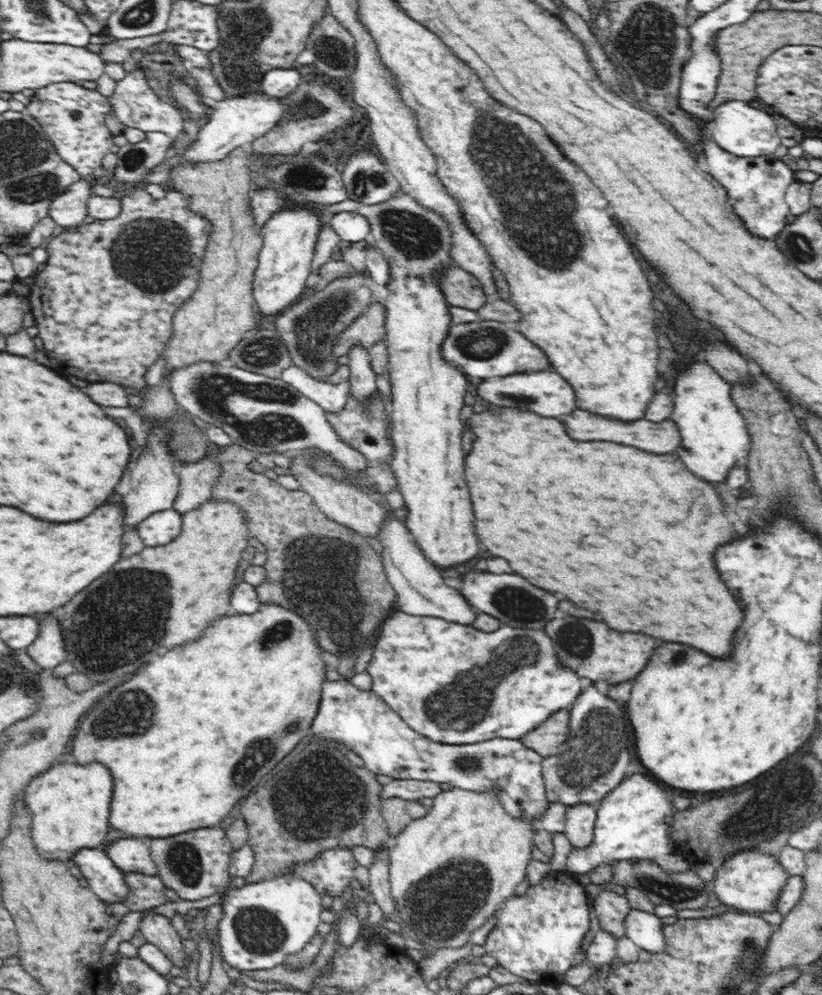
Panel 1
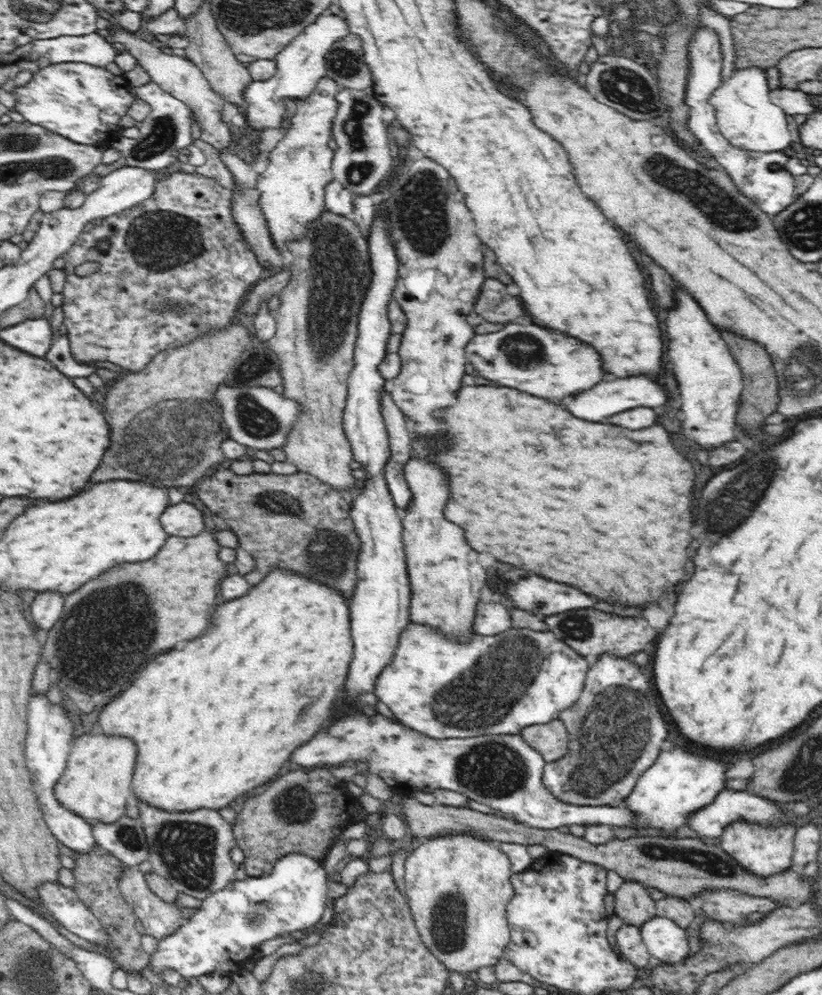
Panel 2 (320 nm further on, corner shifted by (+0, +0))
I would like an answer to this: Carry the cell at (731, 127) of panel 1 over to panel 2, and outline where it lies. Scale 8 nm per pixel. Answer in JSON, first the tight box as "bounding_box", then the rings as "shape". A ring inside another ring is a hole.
{"bounding_box":[709,67,793,153],"shape":[[[760,67],[735,69],[731,77],[710,95],[709,103],[715,108],[717,125],[722,136],[738,148],[769,153],[793,150],[790,130],[786,122],[786,113],[776,106],[770,98],[768,76]]]}

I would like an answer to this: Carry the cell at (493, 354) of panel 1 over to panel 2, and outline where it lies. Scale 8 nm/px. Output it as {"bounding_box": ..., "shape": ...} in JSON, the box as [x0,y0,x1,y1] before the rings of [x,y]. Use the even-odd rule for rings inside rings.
{"bounding_box":[465,323,606,404],"shape":[[[506,323],[493,333],[475,334],[465,347],[466,360],[474,364],[484,378],[500,386],[546,398],[554,404],[590,390],[606,378],[602,358],[592,346],[586,346],[584,342],[578,342],[558,330],[536,326],[536,323],[527,326]]]}

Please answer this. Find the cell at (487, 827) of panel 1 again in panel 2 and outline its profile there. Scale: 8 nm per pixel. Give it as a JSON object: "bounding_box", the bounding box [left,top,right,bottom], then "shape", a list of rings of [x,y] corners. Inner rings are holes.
{"bounding_box":[405,834,514,976],"shape":[[[444,834],[430,837],[426,842],[421,843],[418,848],[410,852],[405,864],[406,897],[416,929],[422,938],[422,943],[428,951],[434,955],[448,970],[460,972],[464,976],[467,972],[477,972],[483,966],[495,966],[498,960],[504,955],[506,946],[510,943],[511,933],[507,921],[507,907],[514,897],[514,888],[510,880],[513,876],[510,859],[502,852],[495,842],[486,838],[480,838],[476,834]]]}

